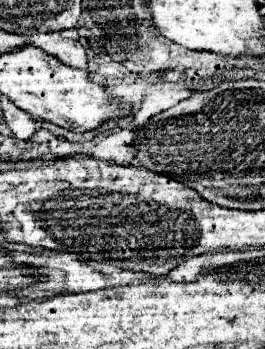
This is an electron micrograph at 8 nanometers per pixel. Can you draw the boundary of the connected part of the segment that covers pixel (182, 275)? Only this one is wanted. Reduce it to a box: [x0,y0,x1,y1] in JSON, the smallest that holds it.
[167,255,207,281]

